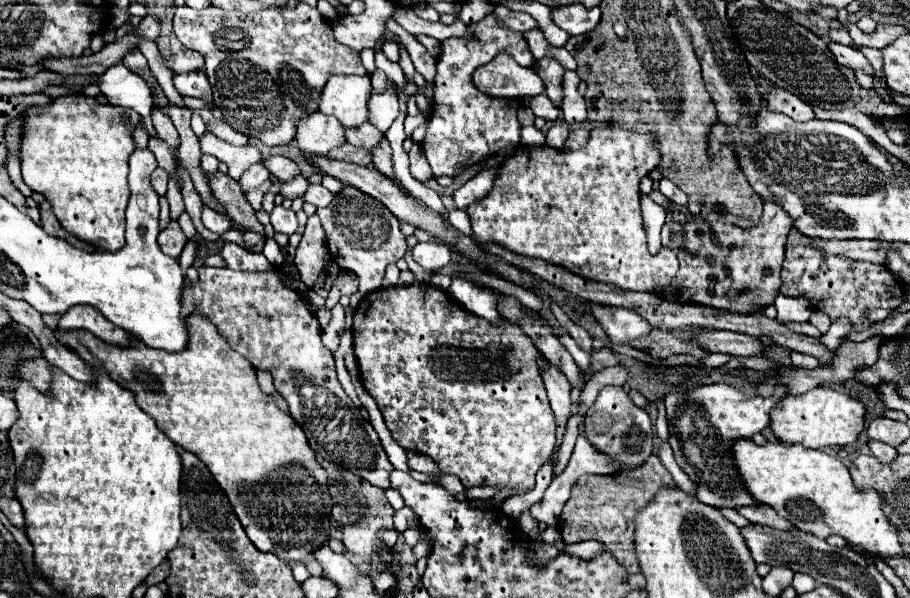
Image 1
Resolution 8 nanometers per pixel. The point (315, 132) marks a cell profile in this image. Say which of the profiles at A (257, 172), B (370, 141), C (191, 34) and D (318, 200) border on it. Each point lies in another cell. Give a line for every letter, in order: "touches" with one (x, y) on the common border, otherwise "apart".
A: apart
B: touches (343, 135)
C: touches (298, 123)
D: apart

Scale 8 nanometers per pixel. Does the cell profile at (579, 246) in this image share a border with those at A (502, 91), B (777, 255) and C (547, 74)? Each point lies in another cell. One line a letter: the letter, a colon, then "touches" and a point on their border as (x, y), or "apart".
A: apart
B: touches (675, 274)
C: apart

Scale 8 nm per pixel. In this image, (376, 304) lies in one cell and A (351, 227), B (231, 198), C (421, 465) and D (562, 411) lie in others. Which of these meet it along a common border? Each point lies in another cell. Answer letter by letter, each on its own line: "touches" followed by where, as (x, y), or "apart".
A: touches (373, 290)
B: apart
C: touches (429, 457)
D: touches (548, 398)

